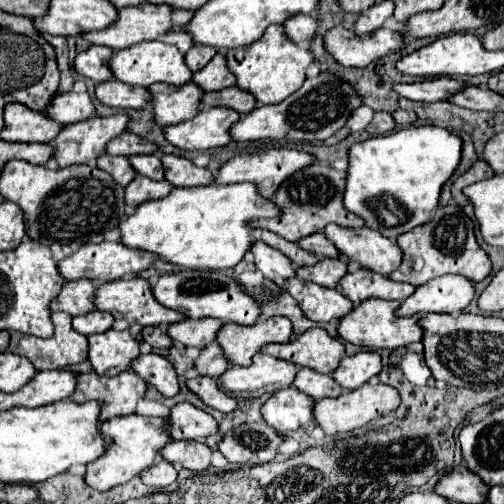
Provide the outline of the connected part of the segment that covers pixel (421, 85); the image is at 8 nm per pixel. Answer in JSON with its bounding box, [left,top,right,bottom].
[394,79,468,103]

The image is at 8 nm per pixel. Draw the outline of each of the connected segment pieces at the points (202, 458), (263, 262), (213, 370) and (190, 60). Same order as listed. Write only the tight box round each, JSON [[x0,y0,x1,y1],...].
[[160,441,212,471],[250,239,296,283],[196,343,230,377],[186,45,216,73]]

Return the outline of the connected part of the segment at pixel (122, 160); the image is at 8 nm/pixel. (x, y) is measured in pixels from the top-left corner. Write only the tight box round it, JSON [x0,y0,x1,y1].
[98,155,136,187]

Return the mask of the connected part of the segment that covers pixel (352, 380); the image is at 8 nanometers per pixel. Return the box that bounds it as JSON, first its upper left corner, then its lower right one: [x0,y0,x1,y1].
[332,351,382,389]

